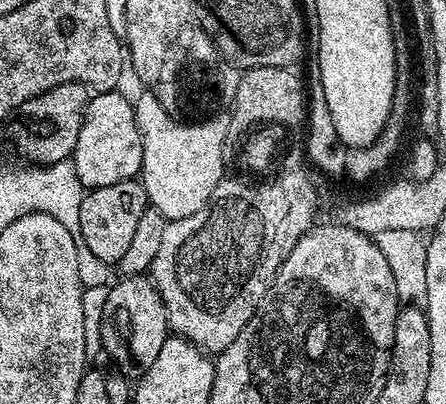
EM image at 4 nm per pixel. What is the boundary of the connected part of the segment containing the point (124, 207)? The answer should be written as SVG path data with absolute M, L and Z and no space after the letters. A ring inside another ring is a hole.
M137 180L85 190L79 204L79 241L87 244L91 256L116 264L131 245L139 216L143 216L146 208L145 188Z

